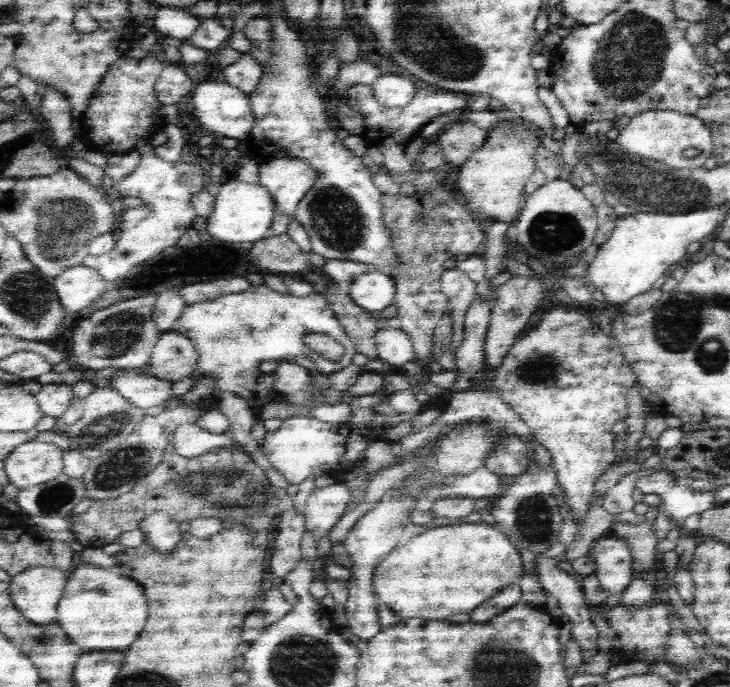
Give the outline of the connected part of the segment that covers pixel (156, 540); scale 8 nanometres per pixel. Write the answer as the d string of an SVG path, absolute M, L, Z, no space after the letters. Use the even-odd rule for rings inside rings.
M162 511L151 512L145 516L137 526L144 534L144 540L156 554L166 556L170 554L182 540L182 531L168 514Z

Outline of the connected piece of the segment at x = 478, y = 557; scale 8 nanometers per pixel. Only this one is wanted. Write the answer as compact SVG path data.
M458 522L406 538L374 566L374 592L382 604L404 620L442 620L450 614L470 614L490 596L508 586L519 586L524 578L520 549L504 532L500 525Z

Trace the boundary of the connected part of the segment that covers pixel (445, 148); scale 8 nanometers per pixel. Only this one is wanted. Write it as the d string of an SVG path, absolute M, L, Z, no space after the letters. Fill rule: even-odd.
M469 120L452 122L440 133L437 144L445 156L446 163L462 166L468 157L486 140L486 129L476 127Z

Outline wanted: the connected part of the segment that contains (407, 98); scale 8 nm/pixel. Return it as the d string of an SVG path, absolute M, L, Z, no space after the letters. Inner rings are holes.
M388 73L382 75L373 84L373 93L378 104L390 109L401 109L416 98L418 88L412 84L412 78Z

